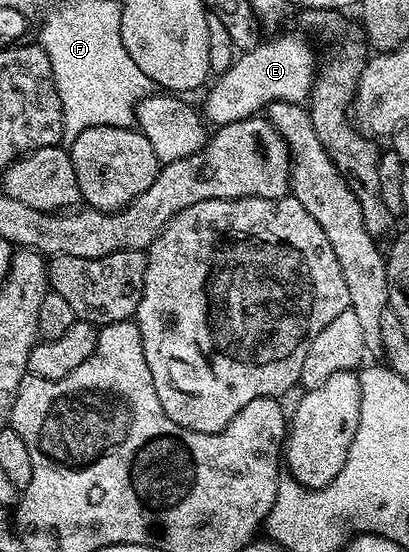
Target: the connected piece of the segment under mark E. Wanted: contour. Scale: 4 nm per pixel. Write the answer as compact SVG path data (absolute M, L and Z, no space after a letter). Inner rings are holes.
M280 36L261 42L255 48L241 51L225 72L219 73L207 89L202 116L209 125L219 126L250 119L263 113L268 105L281 100L304 104L312 95L318 59L300 36ZM276 39L277 40L272 40ZM212 123L212 124L211 124Z

